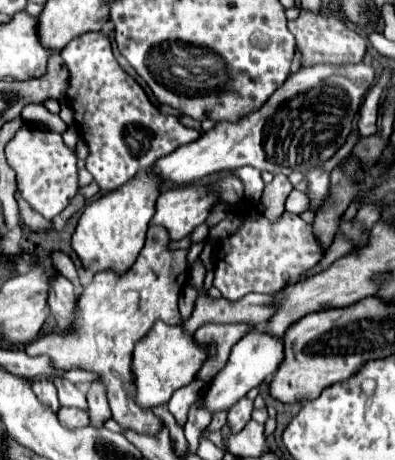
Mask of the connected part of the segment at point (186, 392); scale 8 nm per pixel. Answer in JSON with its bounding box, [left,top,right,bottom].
[168,377,208,425]

